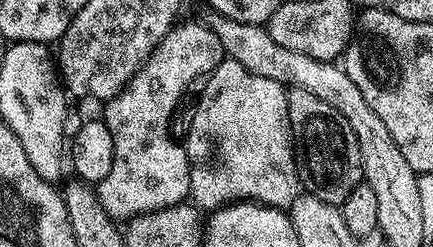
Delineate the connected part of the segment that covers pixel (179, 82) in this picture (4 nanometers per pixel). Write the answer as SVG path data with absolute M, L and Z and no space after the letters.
M190 20L187 24L183 22L178 22L174 24L171 31L166 37L156 46L154 52L146 60L146 64L137 72L135 76L132 77L129 84L114 97L113 100L105 101L104 108L106 108L106 113L104 113L104 119L108 130L112 134L112 144L114 146L114 161L112 162L112 170L108 172L108 178L98 181L96 185L96 191L99 198L102 199L102 205L104 210L108 210L108 214L115 218L133 218L144 214L145 212L155 212L156 210L164 210L168 206L176 206L177 204L183 203L189 197L190 194L190 167L188 166L188 158L186 157L185 147L181 143L178 144L176 141L170 137L170 119L174 116L174 107L182 100L182 95L186 92L186 84L190 84L193 80L201 81L203 78L210 75L210 73L216 70L216 66L221 64L224 59L224 53L222 50L222 43L220 38L216 36L214 31L211 30L209 23L202 22L202 24L197 24L196 21Z

